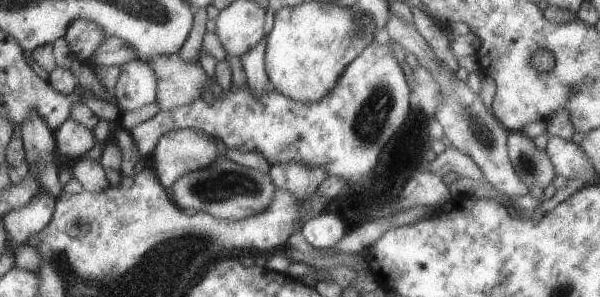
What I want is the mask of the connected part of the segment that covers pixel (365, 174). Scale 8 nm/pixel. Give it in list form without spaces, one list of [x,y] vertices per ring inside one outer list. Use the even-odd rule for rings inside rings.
[[[373,42],[358,58],[355,58],[343,72],[335,88],[321,100],[300,102],[277,93],[274,88],[267,89],[256,97],[246,85],[245,88],[234,88],[224,92],[217,89],[212,104],[202,99],[190,104],[160,111],[154,118],[135,126],[130,136],[139,153],[149,161],[154,154],[158,139],[169,131],[193,128],[219,141],[227,150],[235,148],[243,153],[258,152],[269,165],[302,163],[305,167],[322,167],[329,177],[343,180],[349,190],[354,190],[356,198],[361,189],[367,189],[378,160],[379,154],[387,145],[394,133],[403,125],[412,107],[413,93],[410,91],[405,74],[398,60],[393,56],[390,44],[381,45]]]

